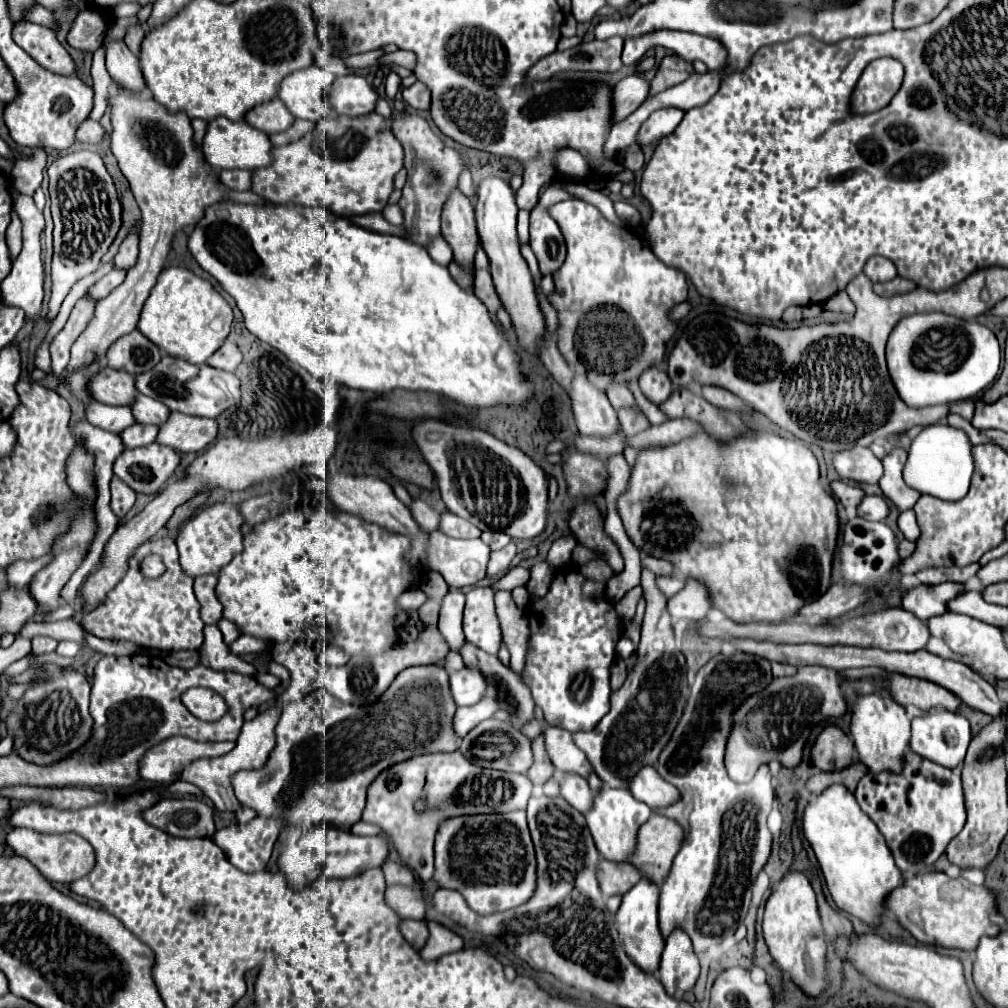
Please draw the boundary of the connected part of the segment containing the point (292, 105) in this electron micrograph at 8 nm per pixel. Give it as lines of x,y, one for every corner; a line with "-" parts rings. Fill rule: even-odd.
312,65
308,69
288,75
280,85
278,97
286,103
296,119
336,119
340,117
340,113
336,113
336,109
328,101
328,95
324,95
324,91
334,81
336,75
324,71
318,65

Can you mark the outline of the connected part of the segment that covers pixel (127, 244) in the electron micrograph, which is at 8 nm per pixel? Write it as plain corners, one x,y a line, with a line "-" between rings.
132,229
128,231
126,239
122,241
116,257
114,257
114,263
116,267
120,269
130,269
134,263
136,263
136,257
138,257
138,239
140,237
140,231
138,229

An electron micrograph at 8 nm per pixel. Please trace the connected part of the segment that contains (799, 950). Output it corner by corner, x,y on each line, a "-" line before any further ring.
788,871
772,891
772,895
766,901
764,911
764,939
768,943
770,955
774,957
776,965
792,977
796,985
802,987
808,995
818,995
826,983
824,983
824,963
826,963
826,937
822,931
818,905
814,889
808,881
808,877
800,871

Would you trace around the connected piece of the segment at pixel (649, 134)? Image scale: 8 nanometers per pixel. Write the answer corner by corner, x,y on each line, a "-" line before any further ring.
660,109
660,111
654,111
640,127
640,131
636,133
636,143
640,147
644,145
650,145
654,141
660,141
662,137
670,135
678,123
682,121
684,117
684,111
681,109

